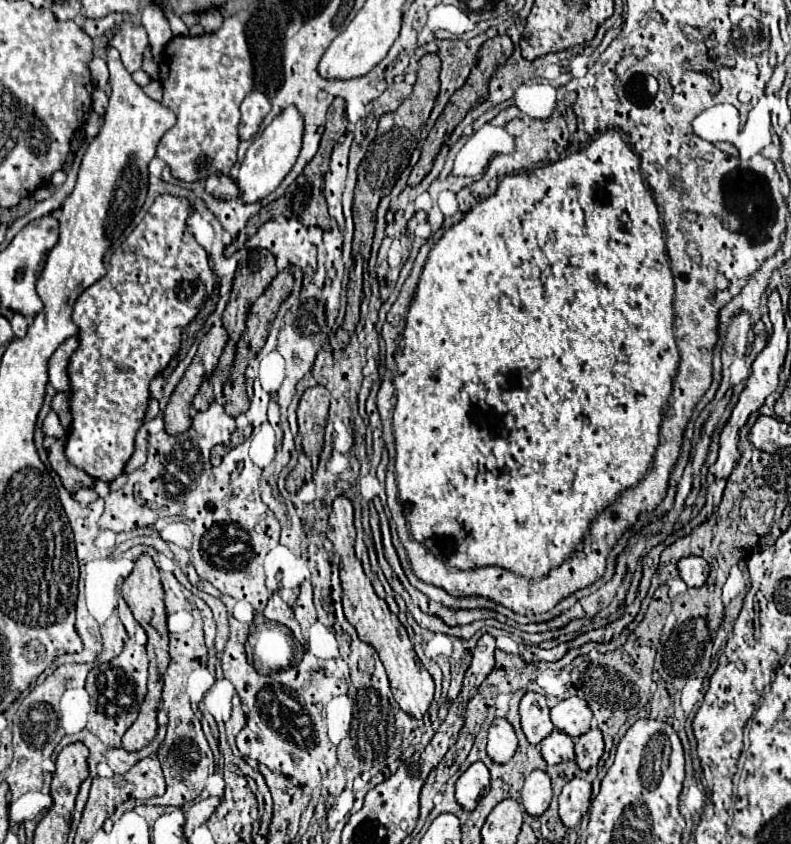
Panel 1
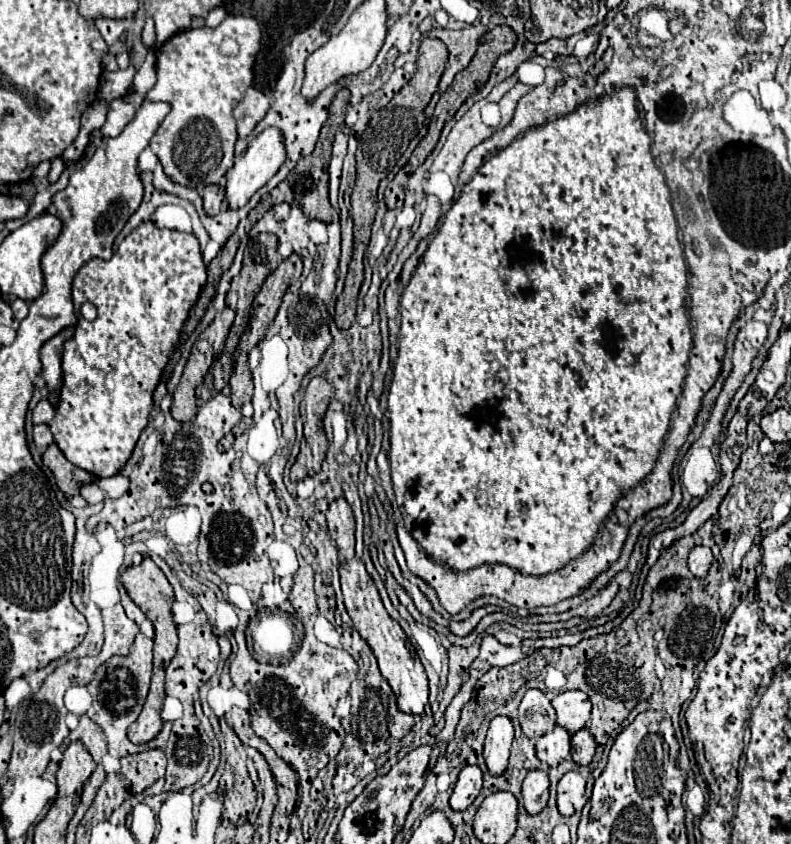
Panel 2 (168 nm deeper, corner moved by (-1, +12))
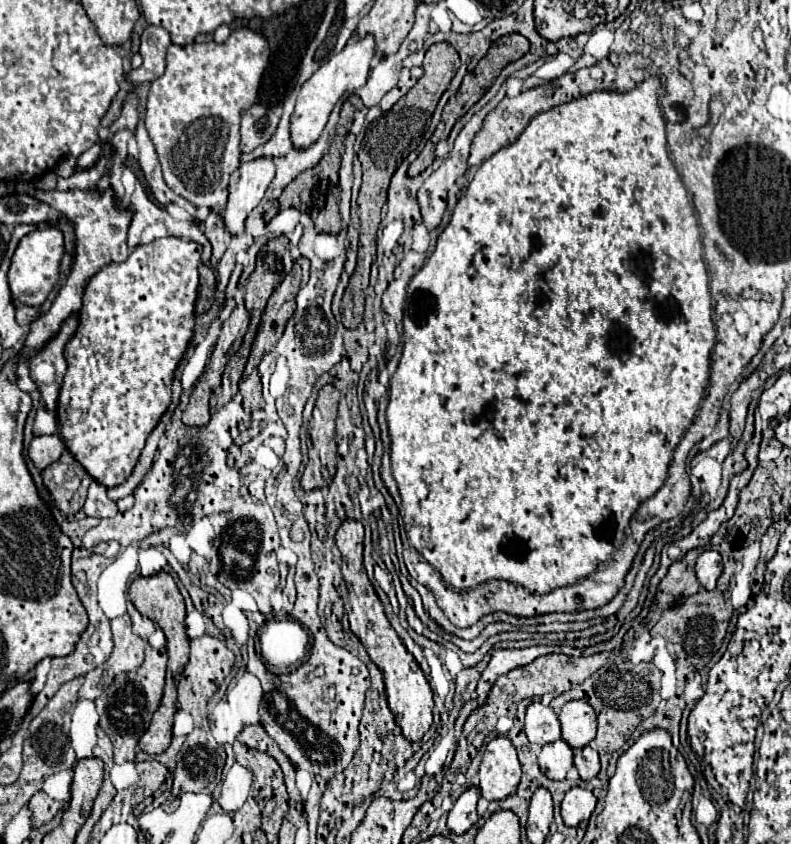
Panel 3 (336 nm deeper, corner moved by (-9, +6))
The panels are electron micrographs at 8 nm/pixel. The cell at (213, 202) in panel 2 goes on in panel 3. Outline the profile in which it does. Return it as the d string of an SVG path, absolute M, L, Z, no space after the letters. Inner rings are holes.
M208 215L208 219L204 221L206 229L206 237L208 241L212 243L212 257L210 257L210 265L218 265L218 261L222 259L228 243L230 243L230 235L228 231L224 231L224 223L222 223L222 217L220 215Z

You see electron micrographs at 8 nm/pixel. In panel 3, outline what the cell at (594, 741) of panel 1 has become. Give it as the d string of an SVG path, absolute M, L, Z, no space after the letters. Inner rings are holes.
M582 747L574 751L574 767L578 769L578 775L582 781L590 781L600 771L598 751L592 747Z

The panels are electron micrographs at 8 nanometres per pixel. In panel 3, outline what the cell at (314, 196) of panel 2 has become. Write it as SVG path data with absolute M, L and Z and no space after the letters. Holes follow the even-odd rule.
M332 147L322 161L308 169L302 171L280 195L280 207L294 207L300 213L308 213L316 225L318 233L330 233L338 235L340 233L340 211L338 211L338 199L340 199L340 187L338 187L338 169L340 169L340 153L336 147Z

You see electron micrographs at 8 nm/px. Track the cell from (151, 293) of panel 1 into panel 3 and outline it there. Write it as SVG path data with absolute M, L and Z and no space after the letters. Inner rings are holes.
M178 237L138 245L124 263L110 263L92 277L84 291L78 329L64 347L68 373L58 397L58 435L82 467L104 487L116 487L132 473L146 437L172 401L172 377L192 339L194 303L202 247Z

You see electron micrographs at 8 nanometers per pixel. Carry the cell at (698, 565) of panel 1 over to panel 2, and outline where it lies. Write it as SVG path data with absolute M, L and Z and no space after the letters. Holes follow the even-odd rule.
M694 547L688 555L688 569L696 575L696 577L704 577L710 569L712 563L712 551L708 547Z

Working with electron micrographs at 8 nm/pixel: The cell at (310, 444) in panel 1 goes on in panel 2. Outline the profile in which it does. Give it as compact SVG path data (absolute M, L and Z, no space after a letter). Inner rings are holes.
M314 377L304 393L302 405L304 405L304 439L314 455L314 465L322 463L326 455L326 435L322 427L322 417L328 409L332 395L332 385L324 377Z

